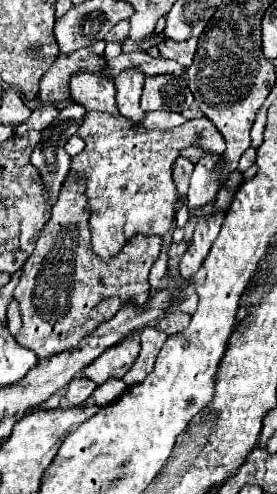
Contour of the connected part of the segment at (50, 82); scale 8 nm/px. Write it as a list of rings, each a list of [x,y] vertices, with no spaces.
[[[79,49],[69,55],[57,57],[53,67],[41,77],[39,99],[43,103],[59,103],[69,99],[69,77],[77,71],[89,71],[103,75],[103,59],[93,55],[89,49]]]

